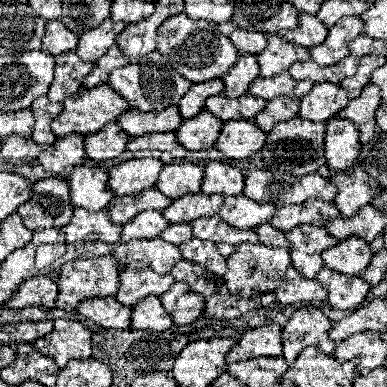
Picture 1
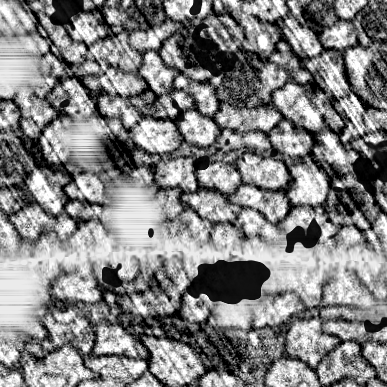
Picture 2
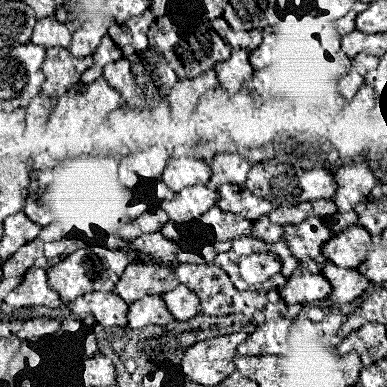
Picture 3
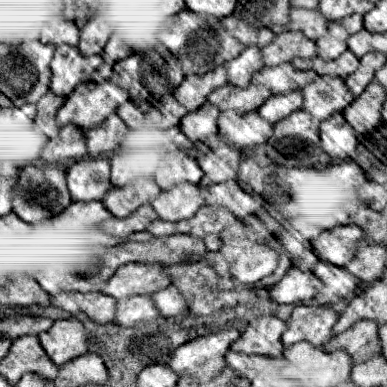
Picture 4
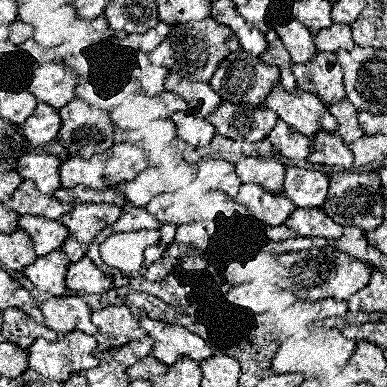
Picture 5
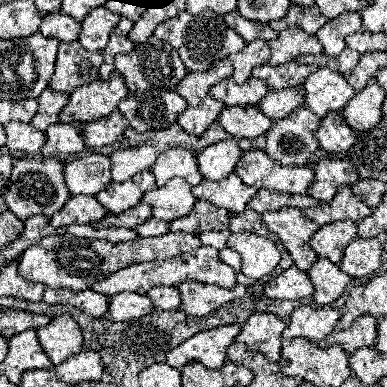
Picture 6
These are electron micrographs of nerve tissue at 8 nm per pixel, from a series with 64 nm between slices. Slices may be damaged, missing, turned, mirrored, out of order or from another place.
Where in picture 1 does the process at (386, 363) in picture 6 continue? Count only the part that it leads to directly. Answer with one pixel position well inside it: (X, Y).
(378, 385)

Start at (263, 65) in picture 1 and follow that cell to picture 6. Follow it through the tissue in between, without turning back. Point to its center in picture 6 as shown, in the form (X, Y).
(293, 41)

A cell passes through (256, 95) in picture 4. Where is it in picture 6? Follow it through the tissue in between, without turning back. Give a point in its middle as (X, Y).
(251, 94)

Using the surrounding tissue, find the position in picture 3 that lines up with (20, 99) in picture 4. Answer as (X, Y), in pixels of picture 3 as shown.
(12, 100)

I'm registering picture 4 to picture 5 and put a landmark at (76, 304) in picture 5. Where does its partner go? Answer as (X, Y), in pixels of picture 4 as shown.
(302, 313)

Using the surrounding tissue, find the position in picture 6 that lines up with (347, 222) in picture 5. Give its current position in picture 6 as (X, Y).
(47, 213)

